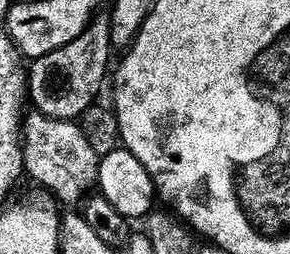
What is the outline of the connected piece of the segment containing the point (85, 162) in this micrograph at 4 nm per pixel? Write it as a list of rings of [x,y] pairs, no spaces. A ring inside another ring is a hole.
[[[31,112],[24,117],[21,137],[24,175],[48,186],[52,190],[48,191],[60,203],[78,203],[96,185],[101,156],[93,152],[89,140],[85,140],[85,132],[81,132],[78,121]]]

